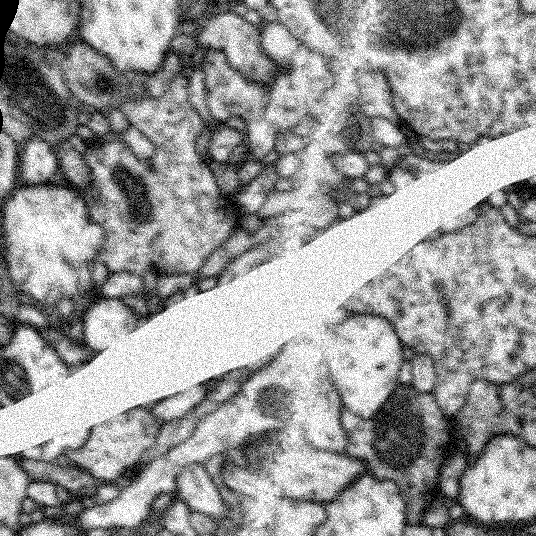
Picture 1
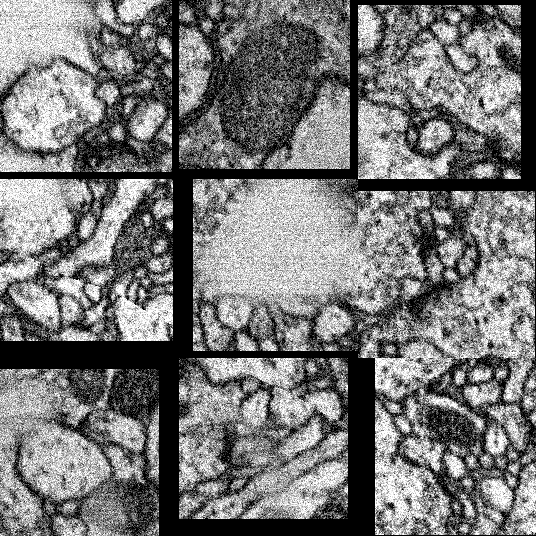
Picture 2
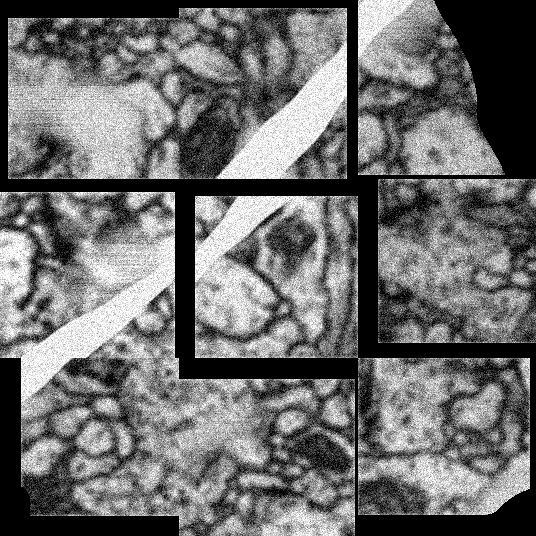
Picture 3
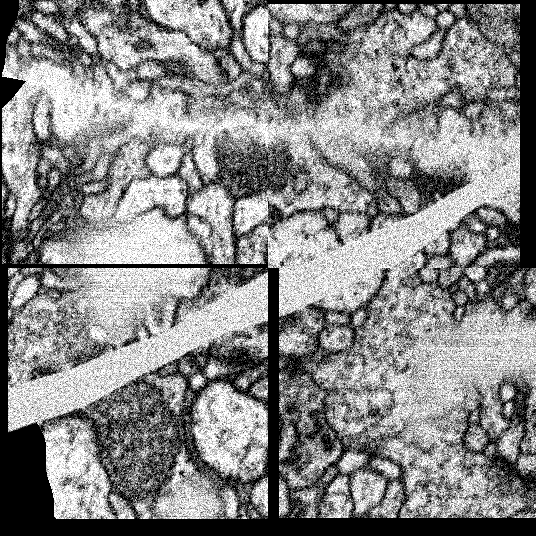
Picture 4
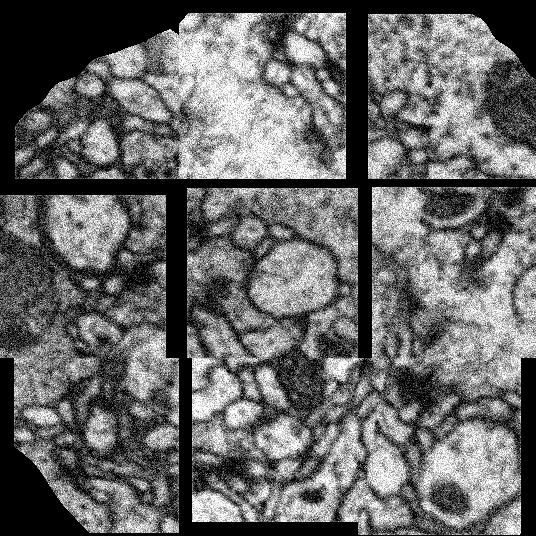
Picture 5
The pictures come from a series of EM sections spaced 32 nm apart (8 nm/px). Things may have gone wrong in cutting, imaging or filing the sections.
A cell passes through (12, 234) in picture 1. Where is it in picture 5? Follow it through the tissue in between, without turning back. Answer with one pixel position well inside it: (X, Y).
(465, 474)

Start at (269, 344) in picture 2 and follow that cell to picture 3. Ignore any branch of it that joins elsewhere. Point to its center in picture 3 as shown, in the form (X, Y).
(36, 429)

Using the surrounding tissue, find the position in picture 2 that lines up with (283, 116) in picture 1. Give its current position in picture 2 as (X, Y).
(433, 361)

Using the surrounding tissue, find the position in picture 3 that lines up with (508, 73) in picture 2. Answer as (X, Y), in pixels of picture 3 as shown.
(458, 249)

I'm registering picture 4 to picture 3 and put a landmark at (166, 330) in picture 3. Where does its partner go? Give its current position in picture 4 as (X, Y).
(355, 330)

